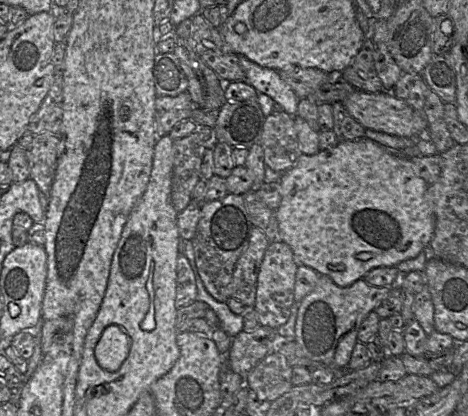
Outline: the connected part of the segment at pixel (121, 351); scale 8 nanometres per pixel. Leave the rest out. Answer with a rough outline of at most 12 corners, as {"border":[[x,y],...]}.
{"border":[[109,325],[95,347],[102,368],[117,371],[128,357],[130,337]]}

